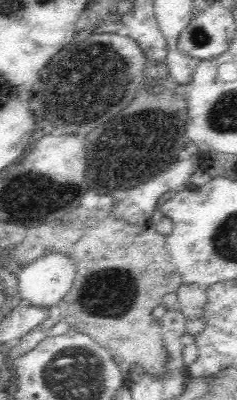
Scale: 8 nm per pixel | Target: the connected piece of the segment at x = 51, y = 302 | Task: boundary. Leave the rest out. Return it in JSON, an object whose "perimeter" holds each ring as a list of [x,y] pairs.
{"perimeter":[[[48,254],[35,261],[17,275],[20,301],[55,312],[71,289],[75,273],[73,267],[73,262],[61,254]]]}

